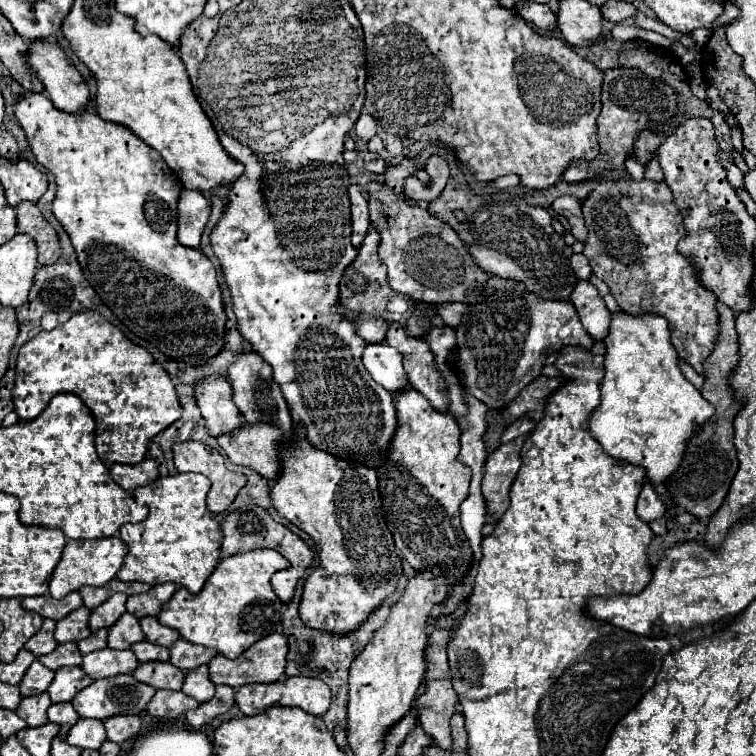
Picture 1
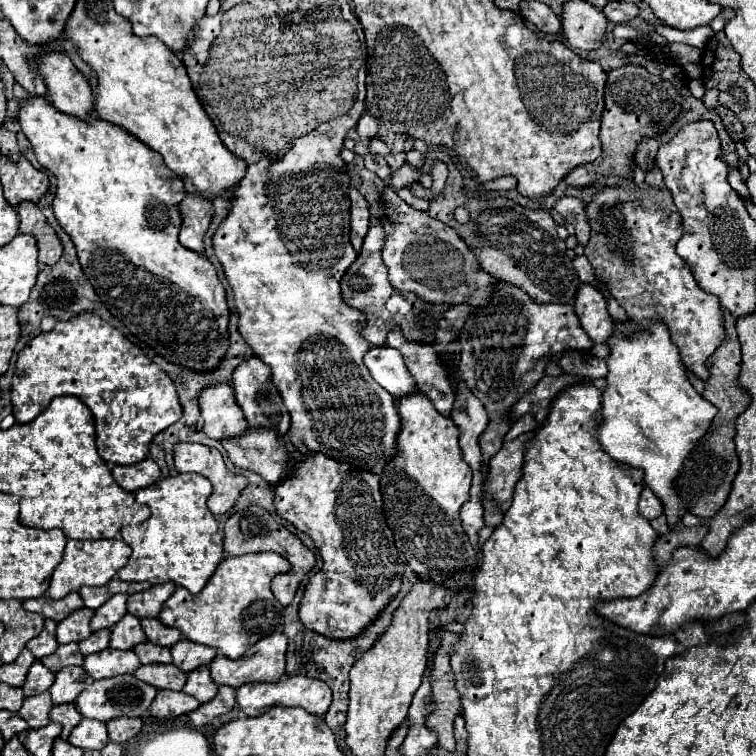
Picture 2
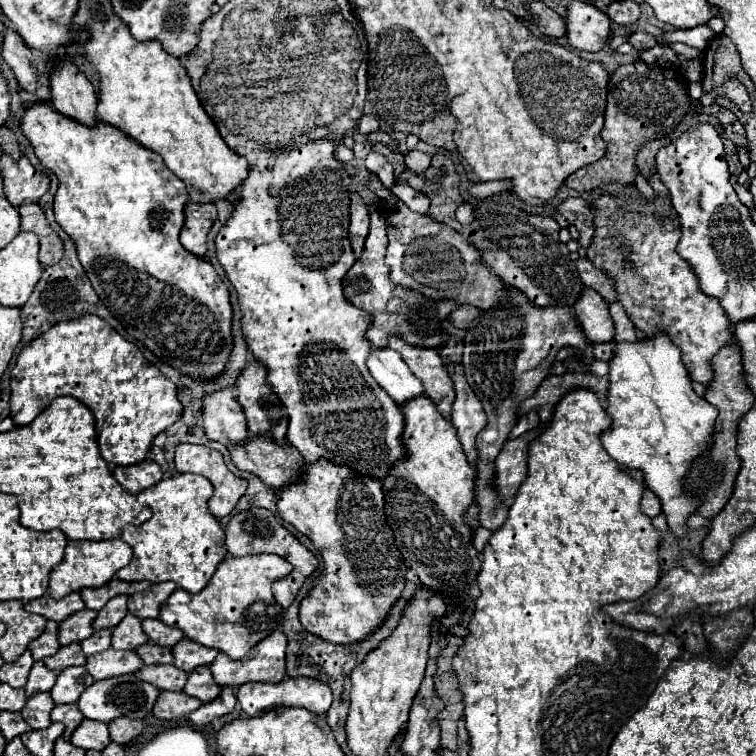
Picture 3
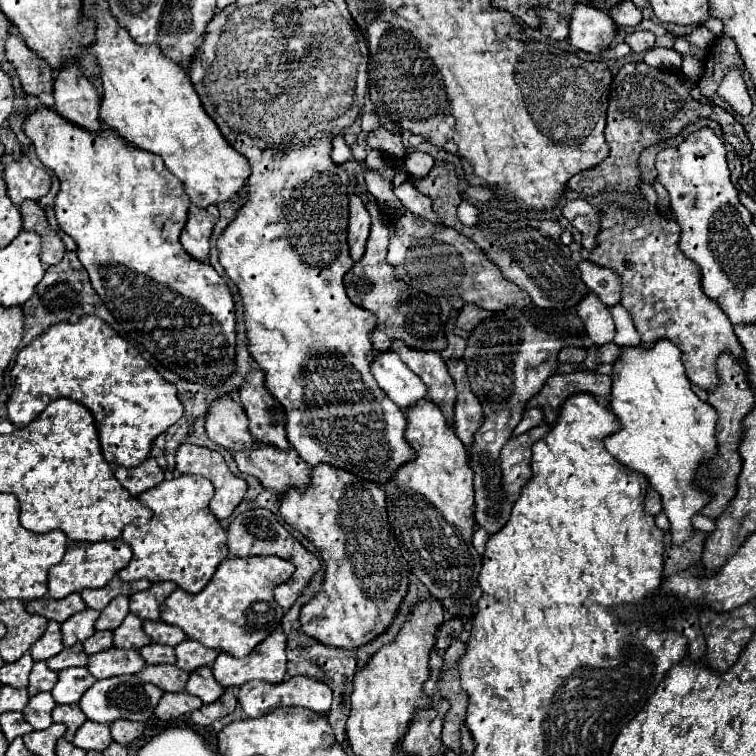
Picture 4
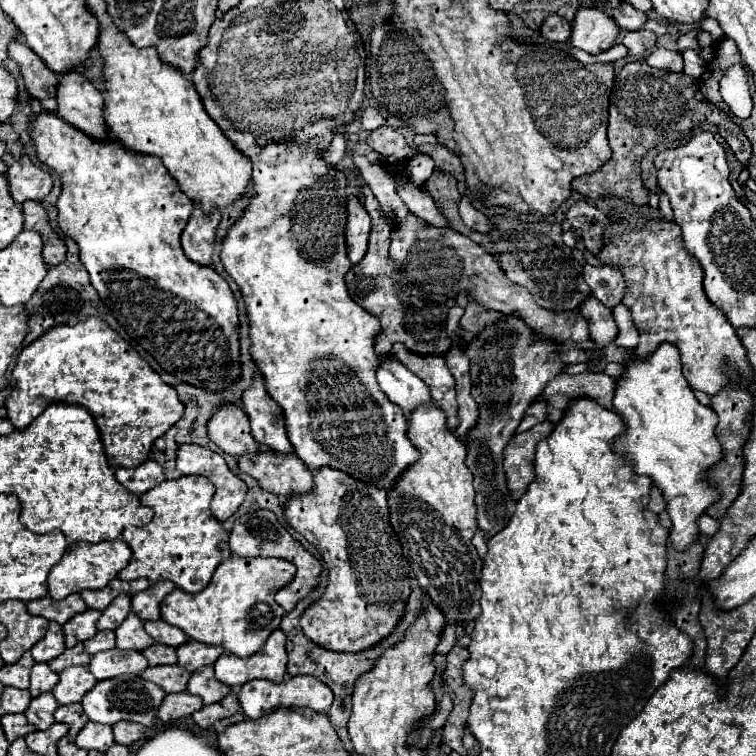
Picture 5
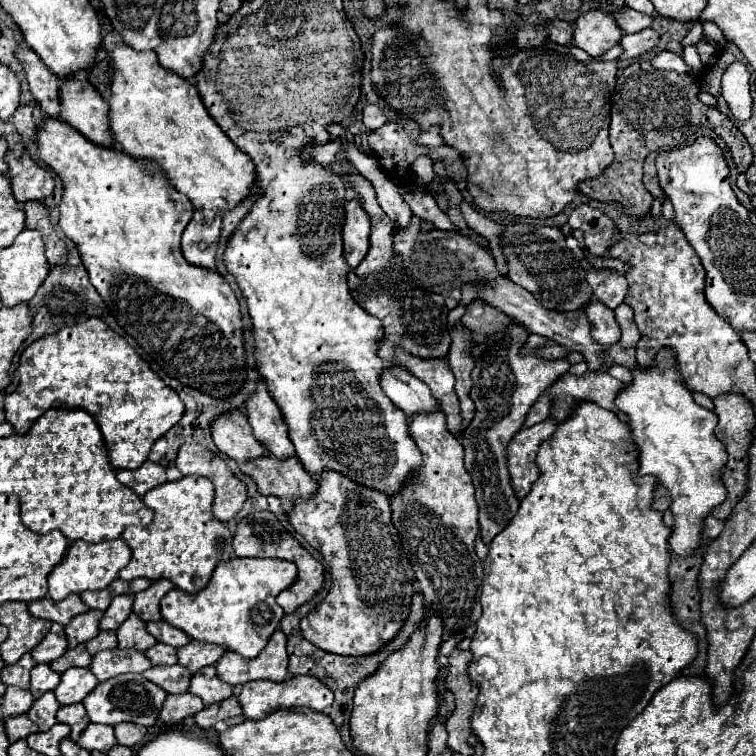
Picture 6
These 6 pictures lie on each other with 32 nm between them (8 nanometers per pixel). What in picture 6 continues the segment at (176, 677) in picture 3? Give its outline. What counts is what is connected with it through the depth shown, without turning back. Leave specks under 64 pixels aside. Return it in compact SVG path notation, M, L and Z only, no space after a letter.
M174 664L174 666L152 666L144 672L144 676L158 684L160 688L164 688L168 694L184 694L190 688L190 680L192 680L192 672L188 668L184 668L182 664Z

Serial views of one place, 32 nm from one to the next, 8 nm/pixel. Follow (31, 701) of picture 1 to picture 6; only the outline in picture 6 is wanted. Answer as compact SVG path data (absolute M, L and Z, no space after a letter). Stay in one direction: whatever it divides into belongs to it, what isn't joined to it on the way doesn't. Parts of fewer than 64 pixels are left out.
M48 692L34 702L34 706L28 712L28 718L44 732L44 730L50 730L56 724L58 708L60 708L60 702L56 700L54 692Z

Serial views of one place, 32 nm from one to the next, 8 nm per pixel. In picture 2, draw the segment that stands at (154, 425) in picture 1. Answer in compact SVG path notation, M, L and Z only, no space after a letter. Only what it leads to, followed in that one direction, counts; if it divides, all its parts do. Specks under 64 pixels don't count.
M96 314L74 316L72 320L58 322L50 332L34 336L18 354L12 376L12 406L14 418L20 424L34 420L54 396L70 394L80 398L94 414L96 420L96 446L108 464L138 464L148 456L152 438L172 426L182 416L182 406L176 396L174 382L154 362L150 362L140 348L126 340L114 326Z

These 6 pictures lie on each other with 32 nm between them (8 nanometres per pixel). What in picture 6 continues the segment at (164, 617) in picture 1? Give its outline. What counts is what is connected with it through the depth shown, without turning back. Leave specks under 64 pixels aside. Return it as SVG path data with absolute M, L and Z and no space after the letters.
M234 558L214 568L204 590L196 594L180 592L178 588L170 590L160 602L160 612L168 624L182 628L194 640L214 642L244 658L256 658L284 616L284 610L276 604L276 596L290 588L294 580L294 562L278 558Z

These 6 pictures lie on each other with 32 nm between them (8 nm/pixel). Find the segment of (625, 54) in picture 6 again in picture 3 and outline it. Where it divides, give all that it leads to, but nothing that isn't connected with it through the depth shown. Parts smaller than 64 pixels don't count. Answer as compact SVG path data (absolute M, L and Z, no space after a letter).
M634 32L634 34L630 34L626 40L628 40L638 52L648 50L648 48L654 46L654 36L652 36L652 34L646 34L646 32Z

